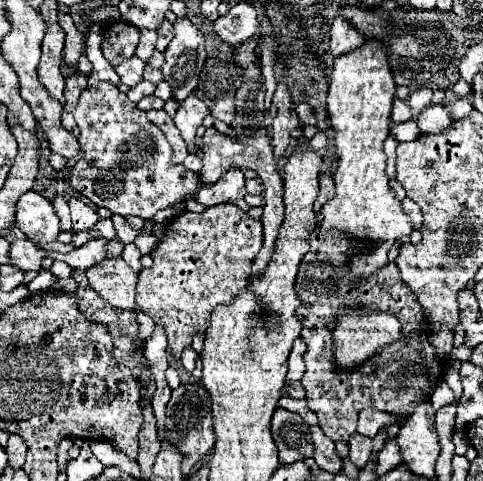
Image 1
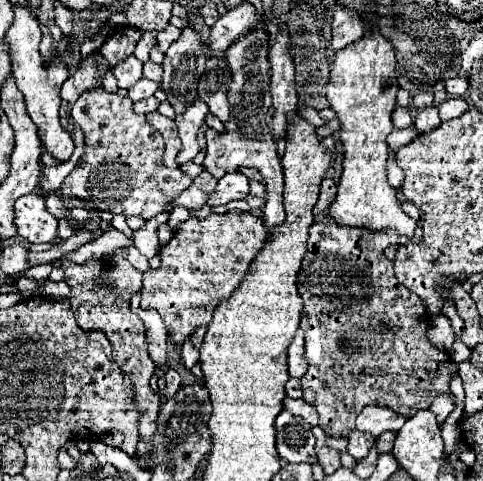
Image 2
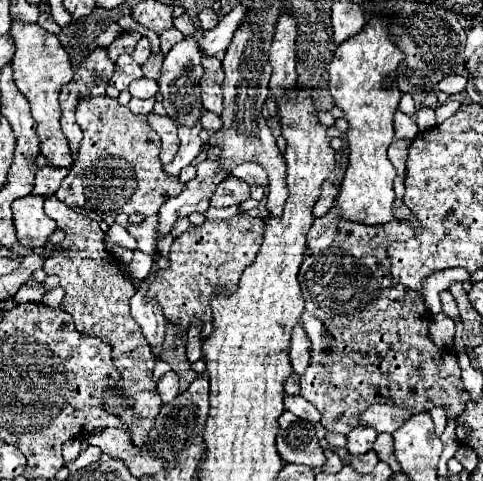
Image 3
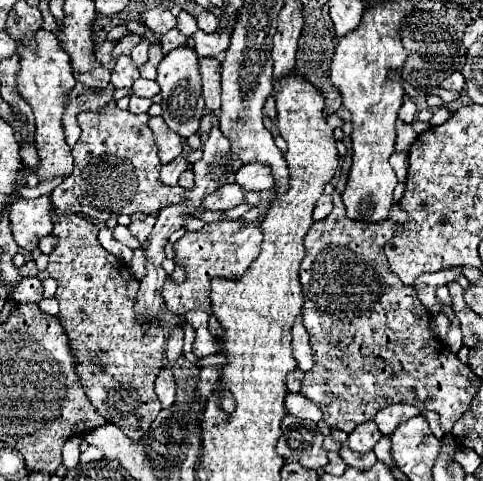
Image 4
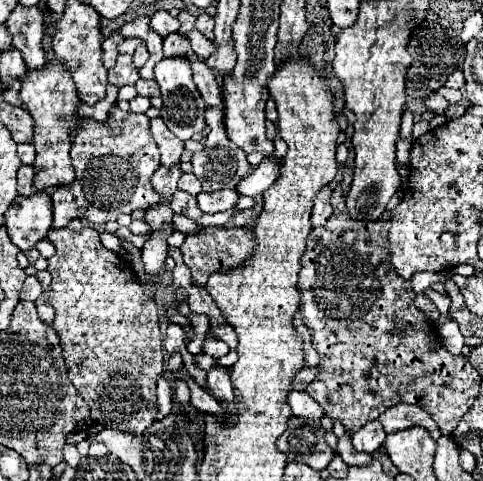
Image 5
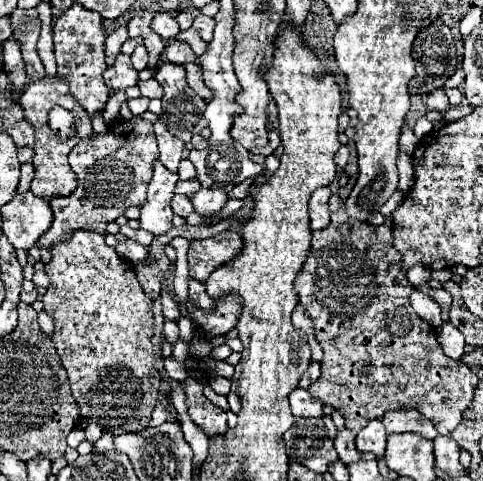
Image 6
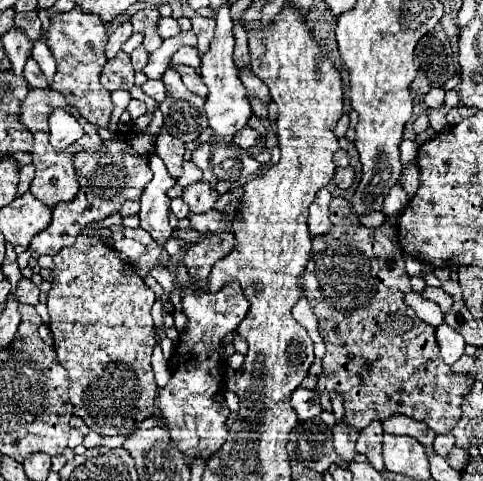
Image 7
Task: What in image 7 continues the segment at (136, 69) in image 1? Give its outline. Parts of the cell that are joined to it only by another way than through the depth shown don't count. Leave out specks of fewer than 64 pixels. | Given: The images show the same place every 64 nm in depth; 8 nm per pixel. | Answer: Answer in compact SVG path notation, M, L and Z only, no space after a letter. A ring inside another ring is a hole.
M118 52L112 60L108 60L108 64L102 70L100 82L106 90L114 92L118 88L130 90L134 86L134 68L130 62L130 56L126 52Z

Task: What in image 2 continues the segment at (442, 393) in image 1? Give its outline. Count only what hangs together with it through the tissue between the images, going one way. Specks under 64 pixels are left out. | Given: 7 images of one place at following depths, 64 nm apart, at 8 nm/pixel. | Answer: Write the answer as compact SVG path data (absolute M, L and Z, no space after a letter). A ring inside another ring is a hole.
M442 394L442 396L436 397L434 404L430 406L430 410L436 414L438 424L444 424L444 420L448 418L448 414L454 410L454 400L452 400L452 396Z

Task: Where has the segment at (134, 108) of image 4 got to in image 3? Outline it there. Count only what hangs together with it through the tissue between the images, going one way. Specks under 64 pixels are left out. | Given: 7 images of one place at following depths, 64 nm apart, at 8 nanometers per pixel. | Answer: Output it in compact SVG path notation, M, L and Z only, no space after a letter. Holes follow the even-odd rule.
M132 98L128 108L134 112L134 114L150 114L152 112L152 106L154 106L154 98L148 98L148 100L140 100L140 98Z

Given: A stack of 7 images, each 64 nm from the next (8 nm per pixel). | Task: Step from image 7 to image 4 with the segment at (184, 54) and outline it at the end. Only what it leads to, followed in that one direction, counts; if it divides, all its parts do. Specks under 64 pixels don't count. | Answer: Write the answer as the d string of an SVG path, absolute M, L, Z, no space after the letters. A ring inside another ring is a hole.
M178 30L166 32L166 34L160 38L160 42L162 42L162 52L164 52L164 54L172 52L174 48L180 48L180 46L188 46L188 44L190 44L188 38L182 36Z

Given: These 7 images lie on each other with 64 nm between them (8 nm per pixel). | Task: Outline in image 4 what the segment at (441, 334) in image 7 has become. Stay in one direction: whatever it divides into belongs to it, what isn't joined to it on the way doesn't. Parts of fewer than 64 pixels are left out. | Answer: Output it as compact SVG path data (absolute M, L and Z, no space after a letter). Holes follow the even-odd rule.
M456 324L450 326L450 330L448 330L446 338L444 338L444 344L446 344L448 350L452 350L454 354L462 348L462 332L460 332L460 326L456 326Z

